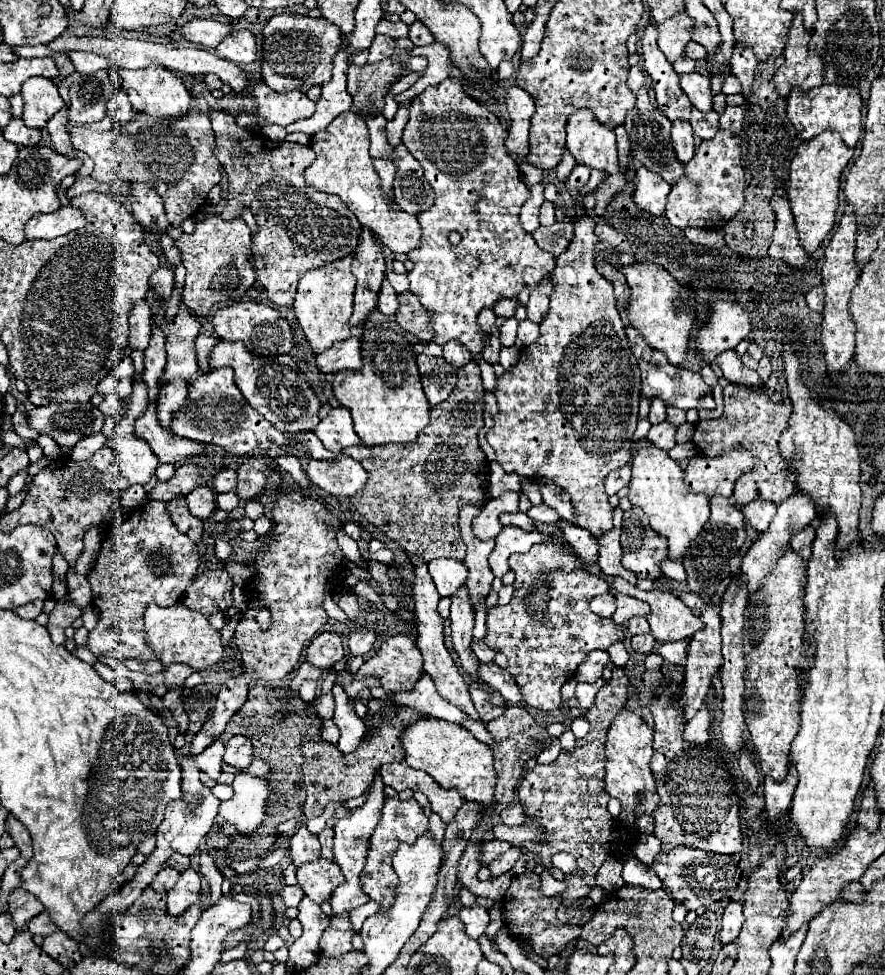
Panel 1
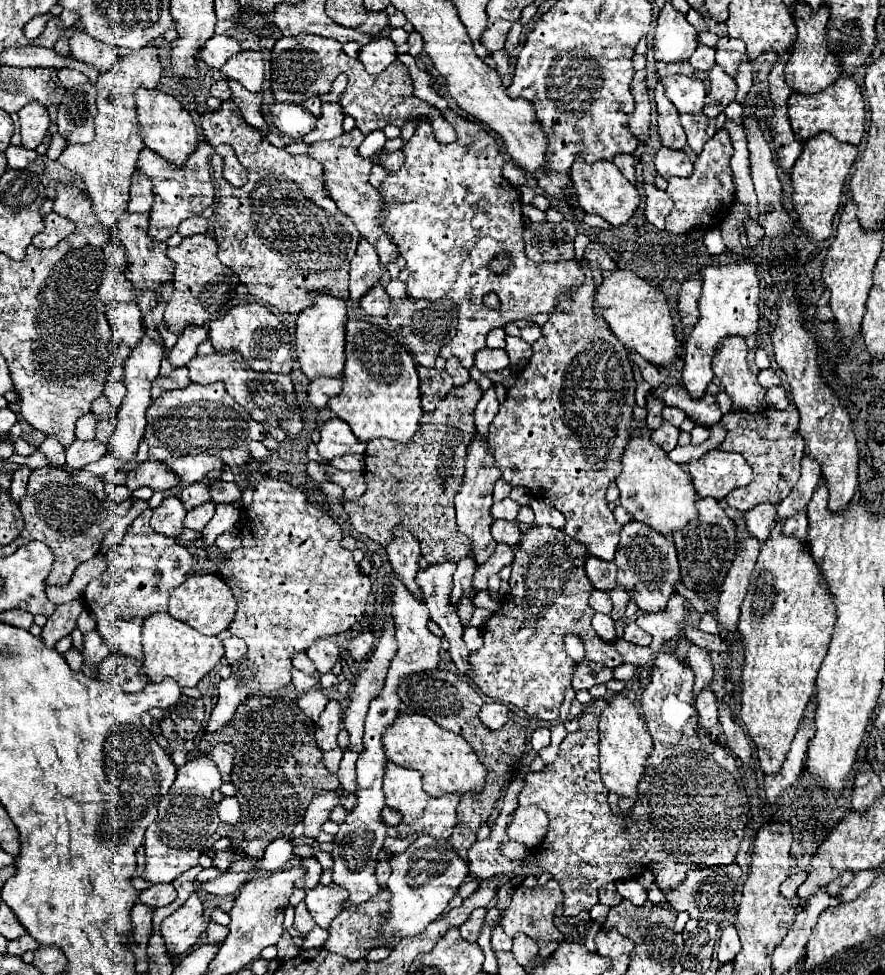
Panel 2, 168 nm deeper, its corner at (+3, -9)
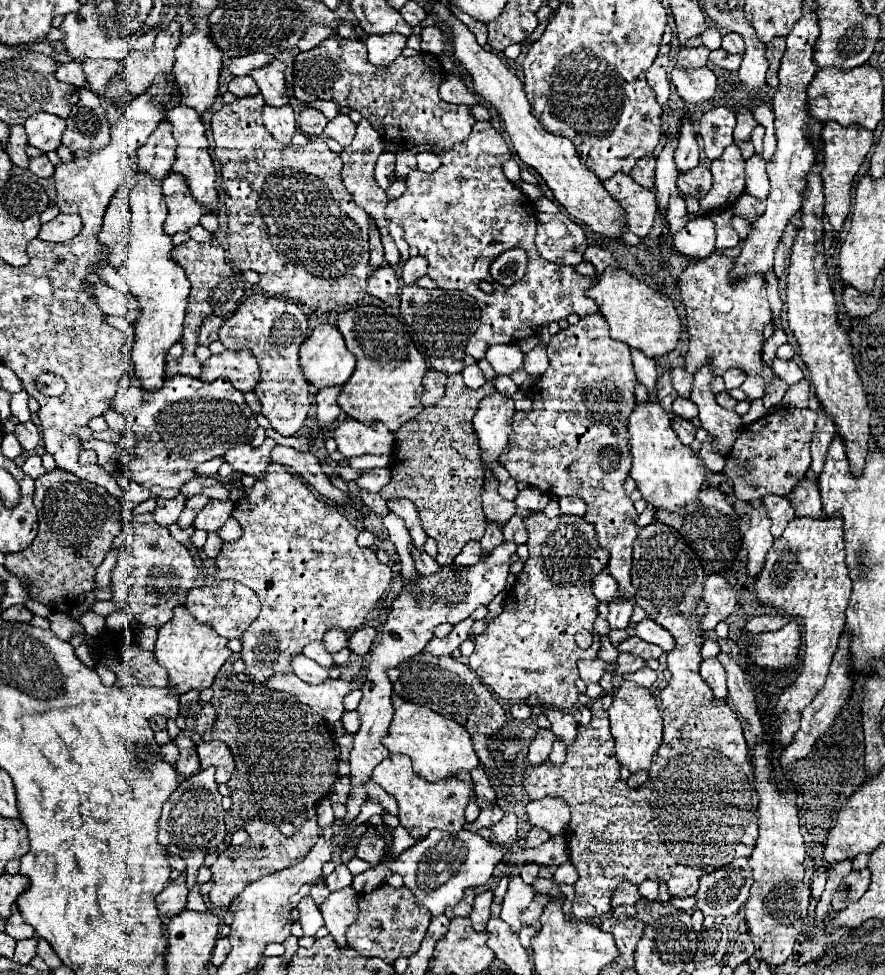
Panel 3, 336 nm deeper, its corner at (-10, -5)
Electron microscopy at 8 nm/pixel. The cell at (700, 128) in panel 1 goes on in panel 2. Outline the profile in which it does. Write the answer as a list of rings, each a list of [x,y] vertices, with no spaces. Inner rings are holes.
[[[682,114],[682,126],[688,134],[688,146],[694,154],[702,152],[702,146],[716,134],[716,124],[706,114]]]

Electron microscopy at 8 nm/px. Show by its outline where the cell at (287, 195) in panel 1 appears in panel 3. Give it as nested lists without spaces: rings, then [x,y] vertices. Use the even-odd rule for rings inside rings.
[[[249,96],[249,98],[237,98],[233,104],[225,104],[219,112],[213,114],[211,118],[211,130],[215,138],[215,154],[221,162],[221,188],[225,194],[225,214],[227,214],[227,240],[225,240],[225,250],[227,250],[227,260],[241,272],[245,270],[255,270],[261,276],[261,290],[265,290],[271,296],[277,298],[287,298],[297,304],[305,304],[313,310],[321,312],[333,312],[339,306],[347,304],[357,304],[363,300],[367,292],[367,278],[371,274],[369,266],[369,242],[367,242],[367,232],[369,232],[369,216],[363,208],[359,208],[351,194],[343,188],[341,182],[341,156],[331,152],[323,140],[311,140],[305,146],[287,146],[281,142],[275,142],[275,138],[265,130],[261,122],[261,106],[265,104],[263,96]]]

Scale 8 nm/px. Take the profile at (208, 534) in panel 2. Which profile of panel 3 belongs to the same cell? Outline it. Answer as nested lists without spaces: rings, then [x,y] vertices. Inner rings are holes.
[[[211,532],[211,534],[207,536],[207,542],[205,542],[203,550],[205,550],[205,554],[207,554],[209,558],[215,558],[215,556],[219,554],[219,550],[221,550],[221,544],[223,544],[223,540],[219,538],[219,534],[217,534],[217,532]]]

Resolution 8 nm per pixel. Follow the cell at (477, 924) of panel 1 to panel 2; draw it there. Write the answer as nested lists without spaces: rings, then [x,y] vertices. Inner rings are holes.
[[[478,908],[470,914],[470,918],[460,926],[460,932],[462,932],[462,938],[470,940],[470,942],[476,942],[478,940],[478,934],[480,934],[480,928],[484,924],[484,916],[486,916],[486,910],[484,908]]]

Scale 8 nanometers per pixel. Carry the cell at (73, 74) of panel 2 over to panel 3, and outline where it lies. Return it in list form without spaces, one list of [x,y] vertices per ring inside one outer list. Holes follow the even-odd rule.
[[[81,62],[61,64],[61,66],[57,68],[55,76],[57,76],[57,80],[69,82],[69,84],[73,84],[73,86],[77,86],[77,88],[85,86],[85,76],[83,76],[83,66],[81,66]]]

